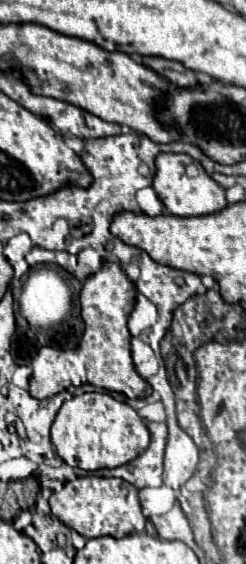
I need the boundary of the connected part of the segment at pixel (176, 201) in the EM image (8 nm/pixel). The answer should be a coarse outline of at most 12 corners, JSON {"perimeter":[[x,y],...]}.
{"perimeter":[[158,154],[152,188],[174,216],[204,216],[228,202],[188,154]]}

